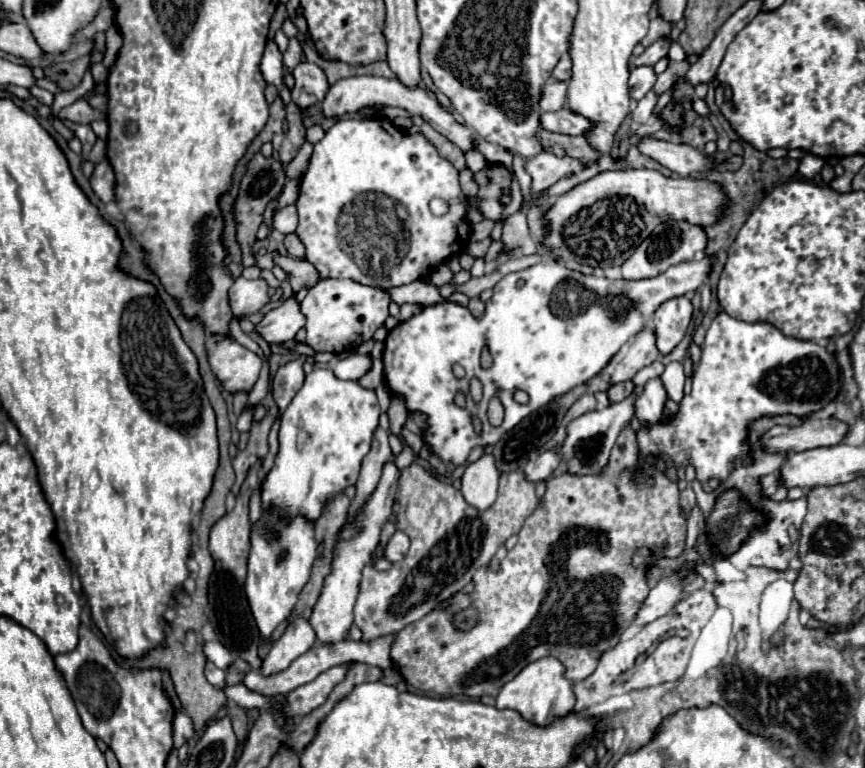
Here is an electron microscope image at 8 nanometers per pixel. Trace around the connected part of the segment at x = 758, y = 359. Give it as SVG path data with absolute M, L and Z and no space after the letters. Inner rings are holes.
M721 311L707 329L693 389L679 403L679 411L667 421L639 427L637 443L643 465L631 471L631 481L645 479L651 485L655 477L647 473L649 469L667 473L669 465L675 469L693 465L703 489L713 493L739 461L753 463L747 443L753 421L777 415L809 417L835 401L839 391L841 369L835 353L825 345L793 339L771 323L745 323ZM647 459L653 459L653 465L647 465Z

